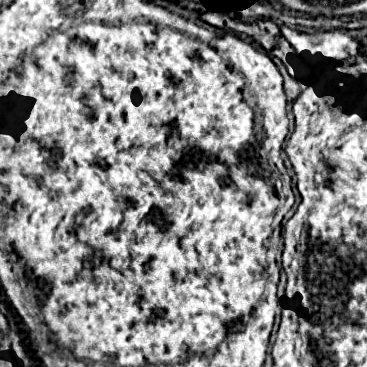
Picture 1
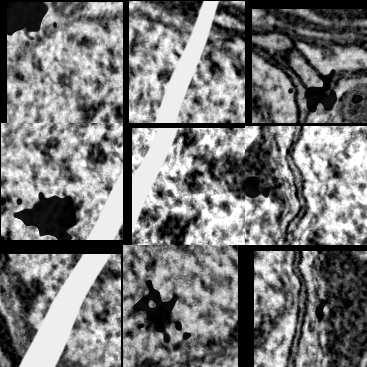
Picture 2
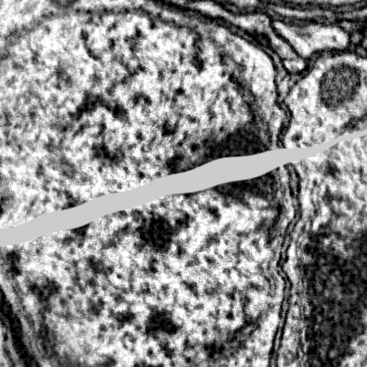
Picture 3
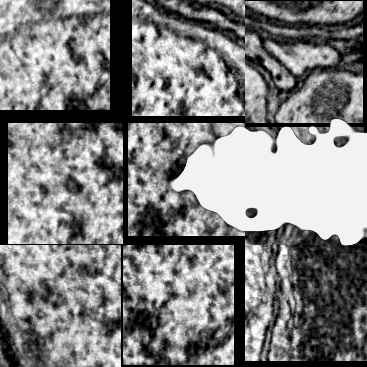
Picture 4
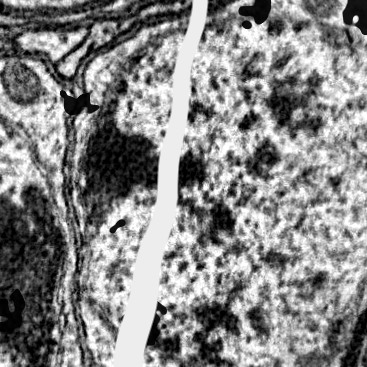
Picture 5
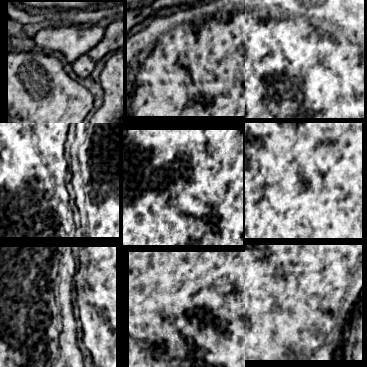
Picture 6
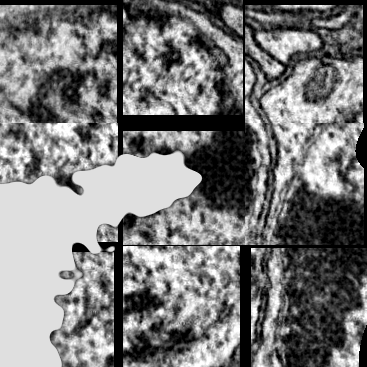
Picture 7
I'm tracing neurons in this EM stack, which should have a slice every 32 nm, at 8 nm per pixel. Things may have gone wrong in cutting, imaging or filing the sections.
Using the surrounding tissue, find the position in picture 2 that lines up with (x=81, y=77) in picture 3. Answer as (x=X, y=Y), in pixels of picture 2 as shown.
(x=83, y=85)

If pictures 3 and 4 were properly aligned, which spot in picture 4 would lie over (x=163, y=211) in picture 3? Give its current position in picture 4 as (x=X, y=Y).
(x=160, y=202)

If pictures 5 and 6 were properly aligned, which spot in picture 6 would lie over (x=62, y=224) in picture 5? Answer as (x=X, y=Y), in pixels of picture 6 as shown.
(x=61, y=212)

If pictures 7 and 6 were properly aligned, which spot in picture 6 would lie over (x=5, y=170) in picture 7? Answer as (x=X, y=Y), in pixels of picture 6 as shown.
(x=331, y=181)

